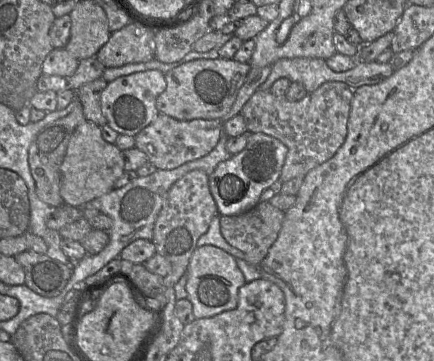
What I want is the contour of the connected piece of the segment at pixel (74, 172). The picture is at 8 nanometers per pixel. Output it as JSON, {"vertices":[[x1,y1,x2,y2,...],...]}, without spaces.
{"vertices":[[86,120,73,132,67,146,65,157,60,166,60,196,64,204,72,207,83,207,90,201,108,193,113,189,114,182,124,173,121,150,115,144,106,142,101,135,100,127]]}

